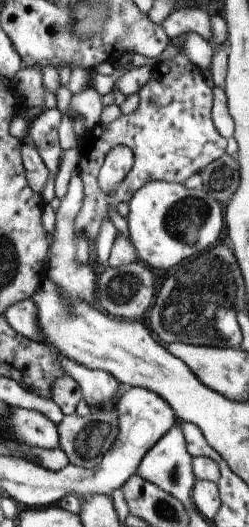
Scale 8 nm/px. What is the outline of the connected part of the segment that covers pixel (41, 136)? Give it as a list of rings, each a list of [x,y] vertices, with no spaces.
[[[58,108],[54,110],[44,110],[42,114],[34,116],[30,120],[30,132],[28,136],[32,136],[34,144],[38,146],[38,152],[42,154],[46,166],[50,168],[50,182],[42,192],[44,204],[50,204],[56,198],[56,176],[60,172],[60,164],[62,164],[62,140],[60,140],[60,124],[64,120],[66,114],[62,114]]]

